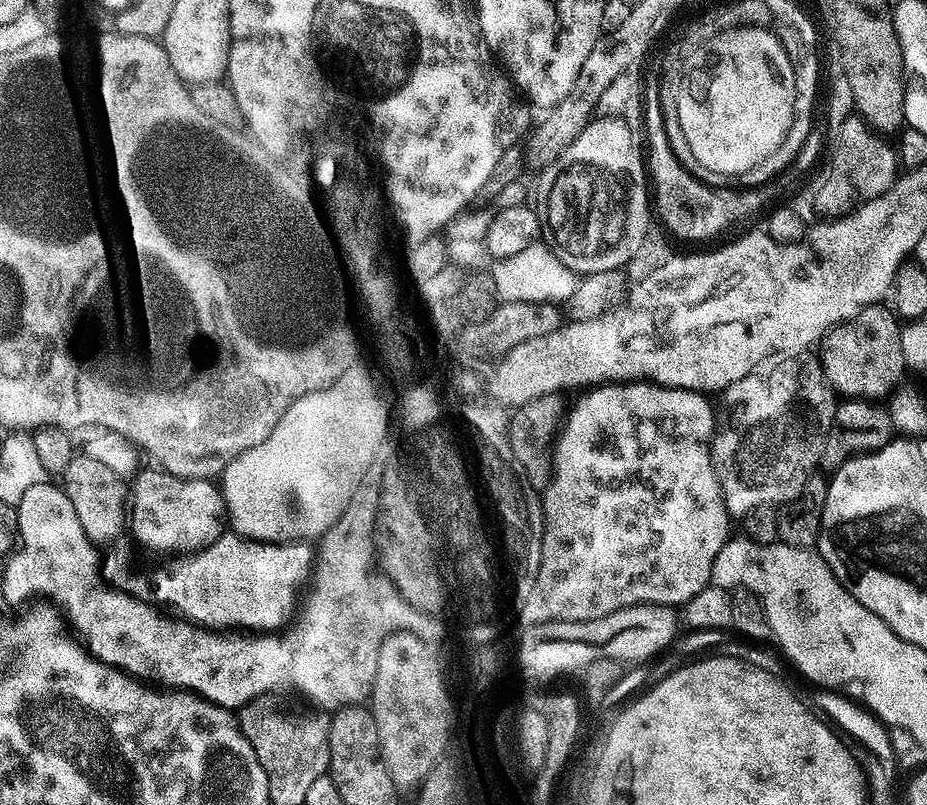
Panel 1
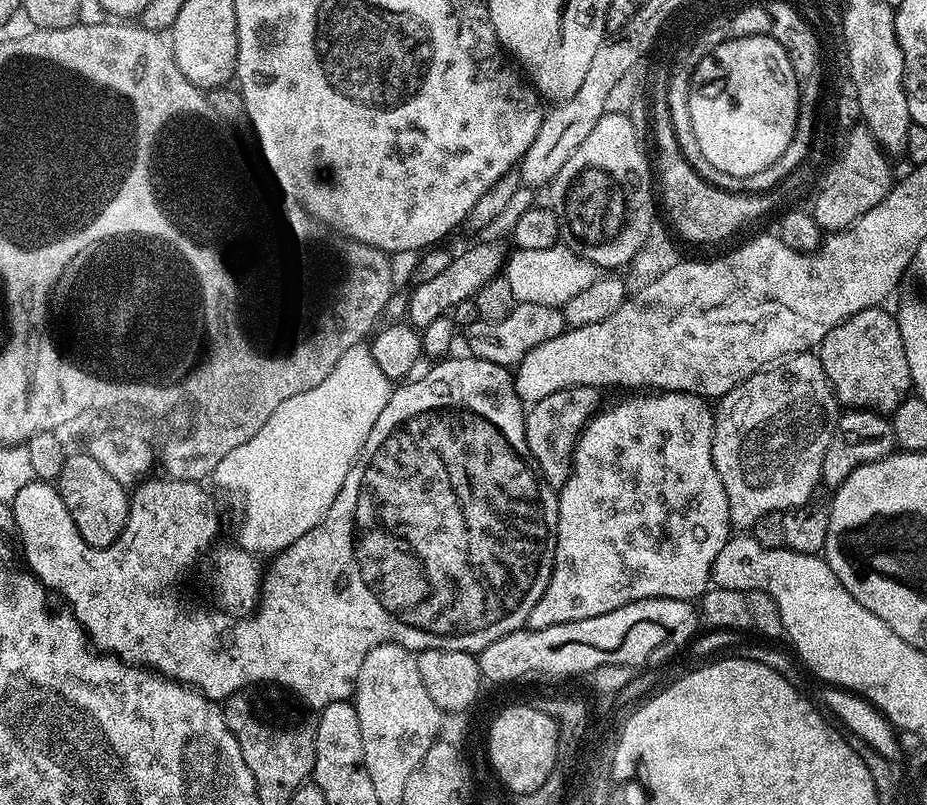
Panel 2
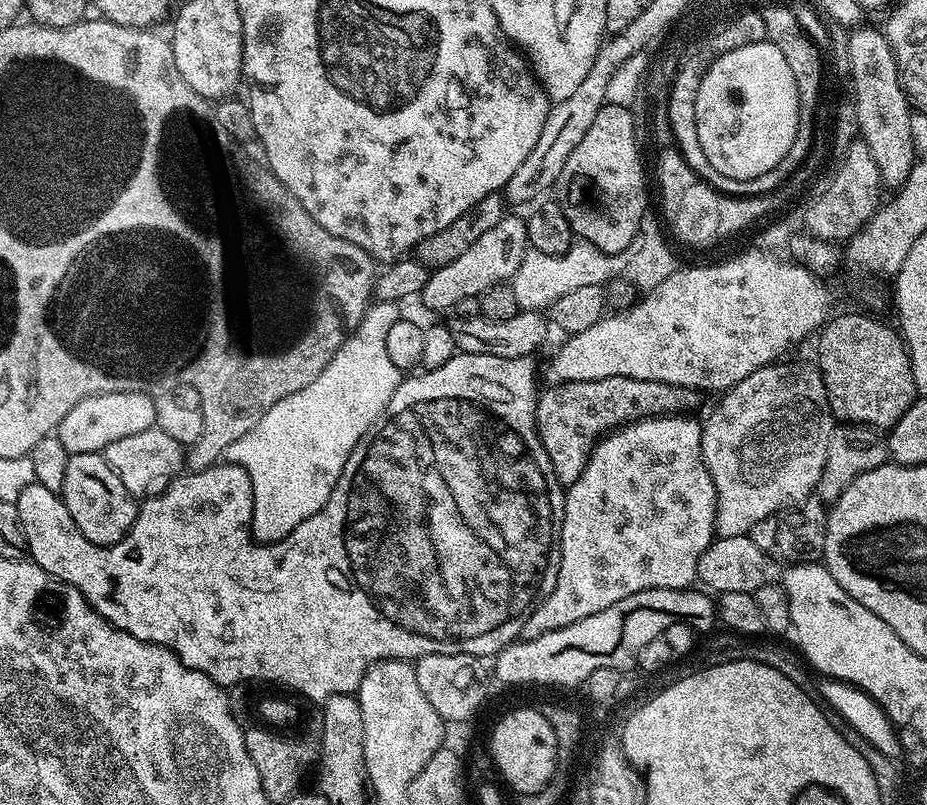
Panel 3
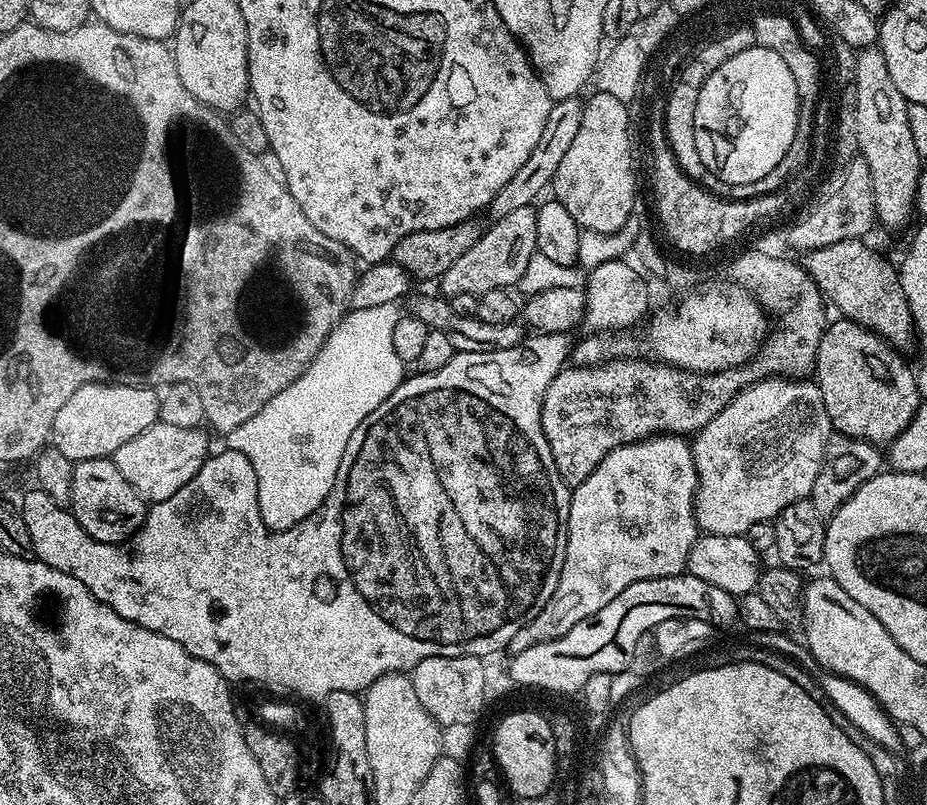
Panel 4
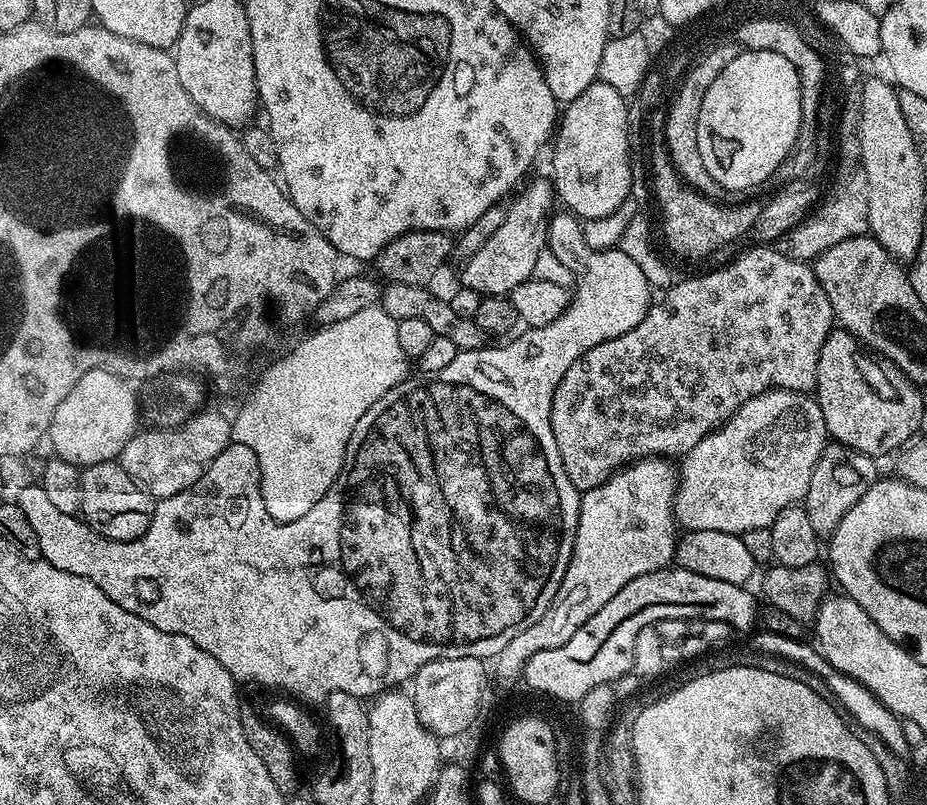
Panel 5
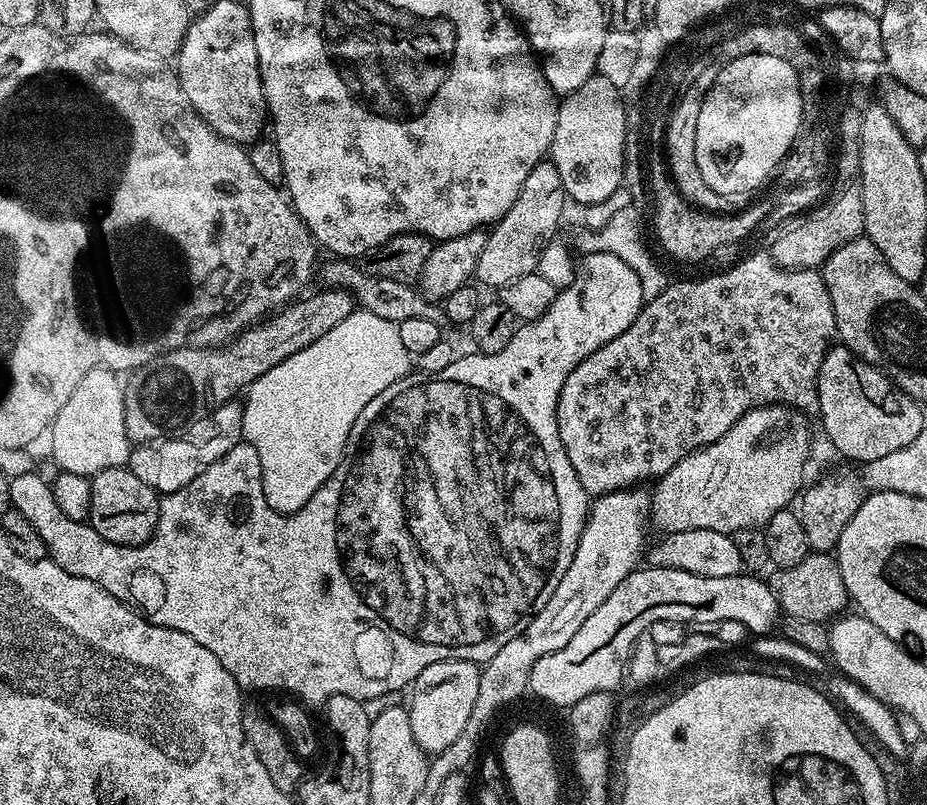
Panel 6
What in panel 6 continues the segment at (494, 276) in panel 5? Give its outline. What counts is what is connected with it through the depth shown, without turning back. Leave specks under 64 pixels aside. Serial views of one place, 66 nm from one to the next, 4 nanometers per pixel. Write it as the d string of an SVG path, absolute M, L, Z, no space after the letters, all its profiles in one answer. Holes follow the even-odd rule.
M551 162L534 166L526 182L522 182L518 202L514 202L514 206L510 206L510 210L506 210L502 219L497 220L488 232L488 241L478 259L475 279L481 280L479 283L485 289L488 287L499 290L510 282L518 282L518 278L537 271L542 250L557 239L556 231L564 216L564 204L566 205L564 187L562 178L558 178L556 167Z

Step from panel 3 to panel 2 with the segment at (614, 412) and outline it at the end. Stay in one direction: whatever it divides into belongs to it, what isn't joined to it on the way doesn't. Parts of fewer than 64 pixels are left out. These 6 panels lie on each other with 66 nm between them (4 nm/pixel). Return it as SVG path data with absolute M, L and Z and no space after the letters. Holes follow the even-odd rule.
M567 388L554 394L546 394L546 398L527 409L522 439L528 443L527 455L532 455L536 459L535 467L543 483L547 487L549 484L552 490L559 490L572 473L572 452L576 448L576 440L580 437L584 425L597 411L596 396L598 392L595 388Z

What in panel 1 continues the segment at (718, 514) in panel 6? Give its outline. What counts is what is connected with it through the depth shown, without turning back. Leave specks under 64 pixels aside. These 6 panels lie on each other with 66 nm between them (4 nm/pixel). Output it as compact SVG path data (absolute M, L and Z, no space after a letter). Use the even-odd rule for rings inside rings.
M812 354L790 356L763 370L746 374L746 378L734 382L722 393L722 399L728 403L732 413L728 416L728 425L725 428L723 425L714 438L712 463L720 476L724 501L733 517L743 518L747 512L754 510L754 506L790 503L823 461L824 447L830 443L836 422L838 396L828 383L819 359L808 355Z

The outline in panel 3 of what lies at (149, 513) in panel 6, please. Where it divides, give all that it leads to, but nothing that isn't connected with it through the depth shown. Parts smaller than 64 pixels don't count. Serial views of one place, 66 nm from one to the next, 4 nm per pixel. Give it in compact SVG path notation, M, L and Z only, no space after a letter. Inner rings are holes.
M71 453L66 462L66 479L62 482L59 495L66 510L70 510L70 518L74 518L74 526L78 526L78 530L82 530L84 537L92 544L116 544L136 521L137 497L132 496L126 486L122 486L122 478L114 474L101 453Z

